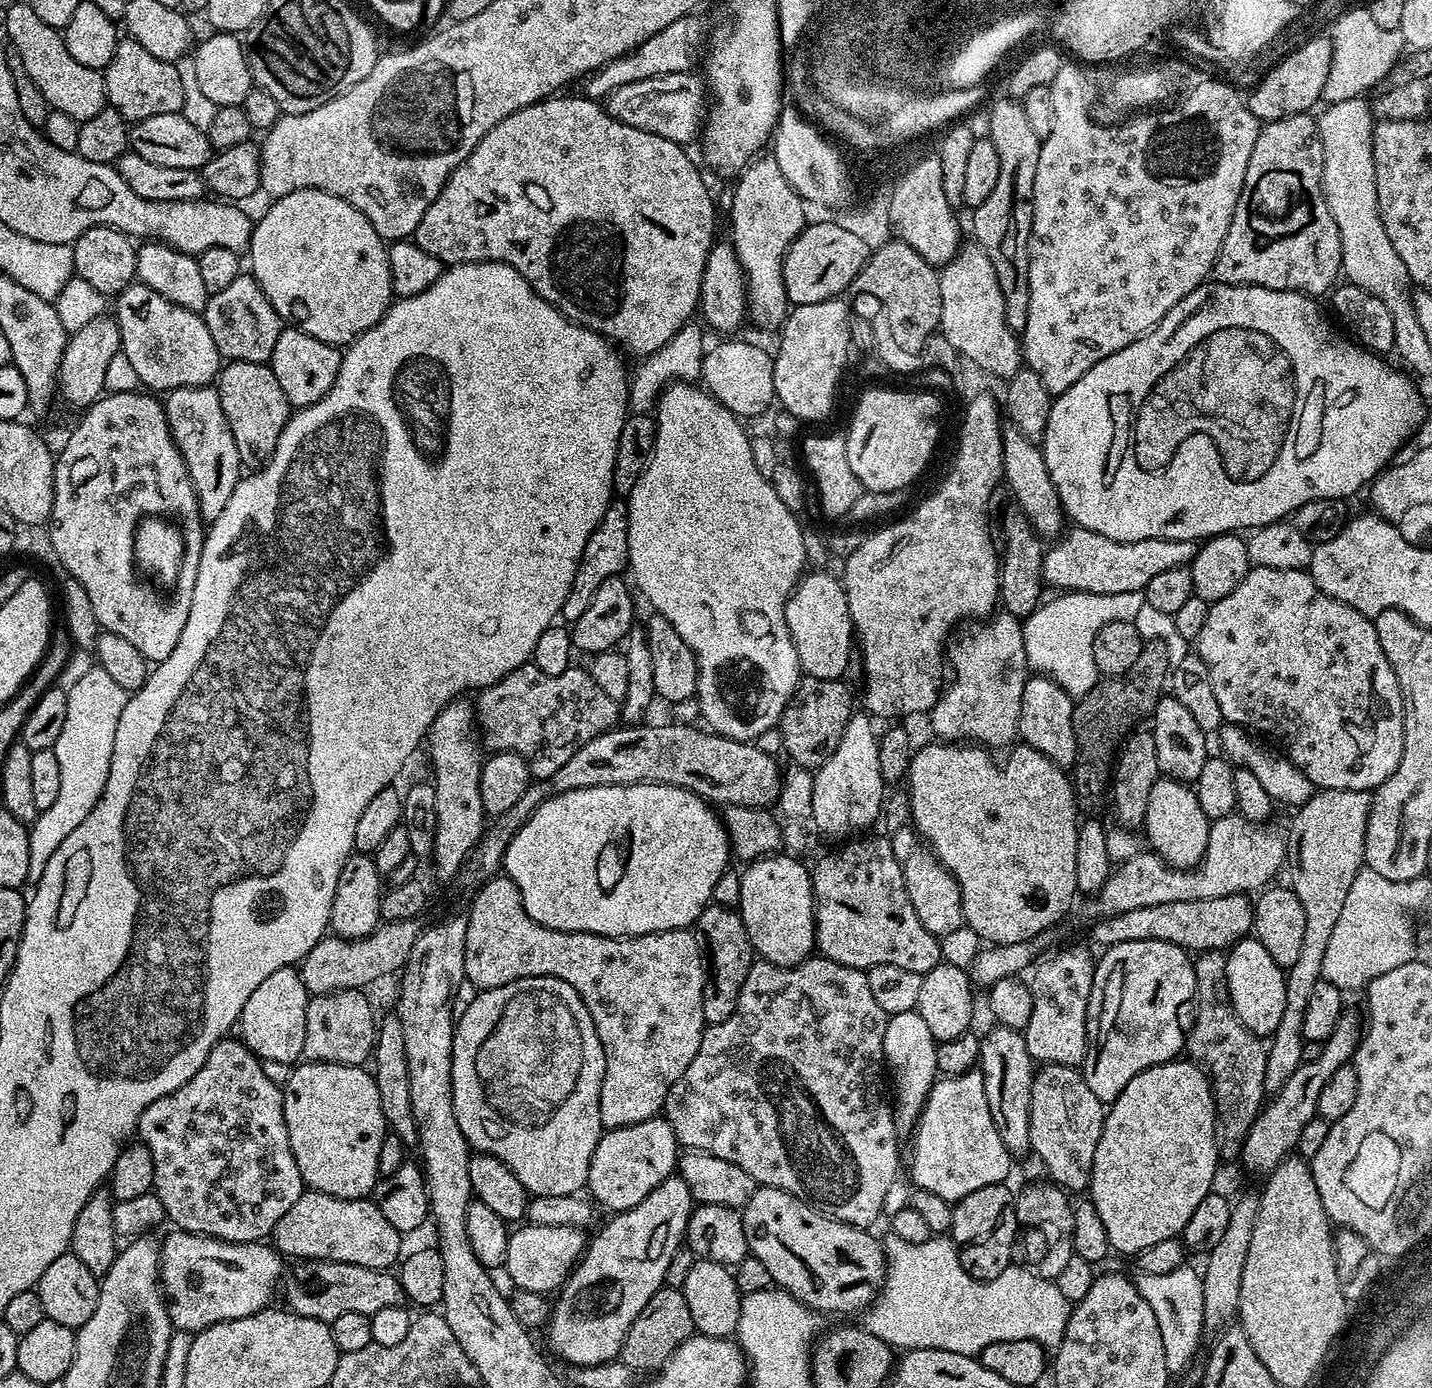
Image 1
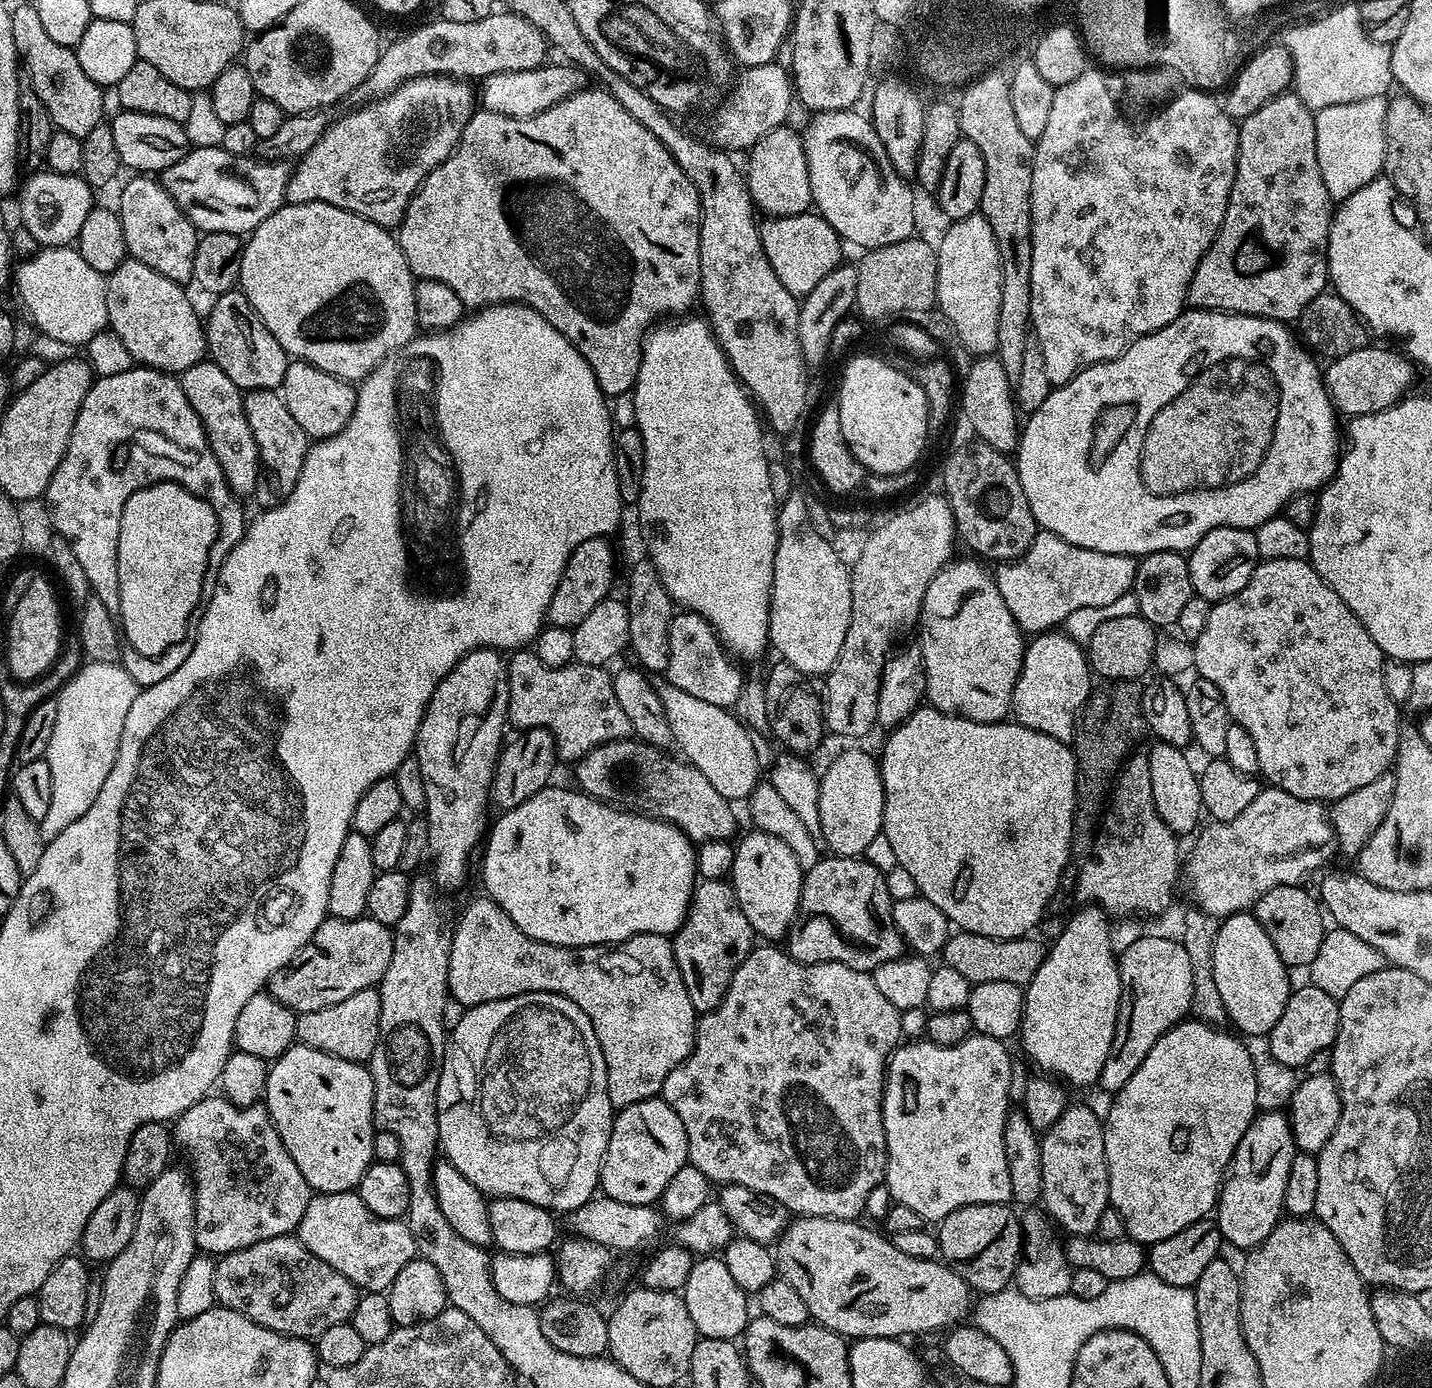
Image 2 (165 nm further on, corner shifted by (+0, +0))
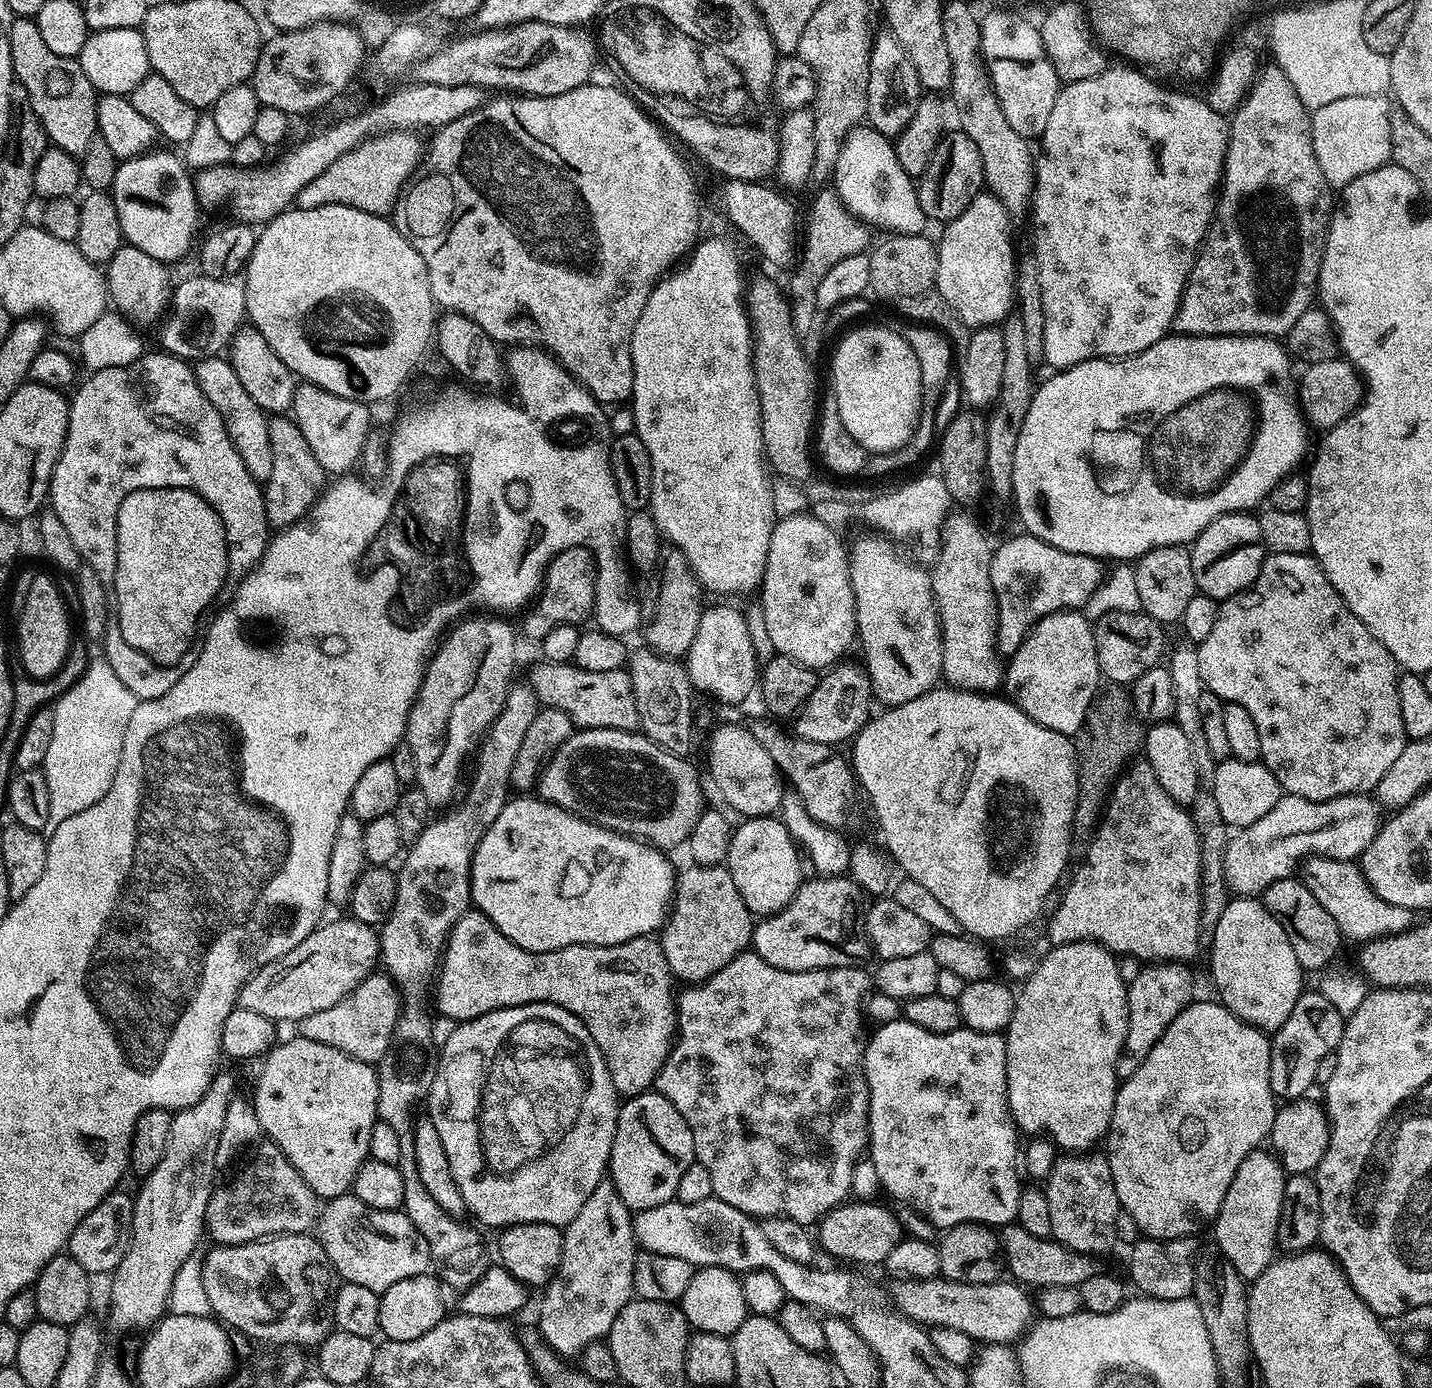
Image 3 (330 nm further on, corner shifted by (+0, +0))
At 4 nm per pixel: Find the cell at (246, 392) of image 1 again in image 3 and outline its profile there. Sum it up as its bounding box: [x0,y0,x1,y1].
[264,414,326,530]

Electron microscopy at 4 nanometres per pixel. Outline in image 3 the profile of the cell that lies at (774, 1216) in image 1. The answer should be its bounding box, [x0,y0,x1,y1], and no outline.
[902,1278,1034,1346]

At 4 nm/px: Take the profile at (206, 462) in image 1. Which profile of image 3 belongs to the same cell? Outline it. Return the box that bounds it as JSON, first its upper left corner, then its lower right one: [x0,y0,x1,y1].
[194,355,274,482]

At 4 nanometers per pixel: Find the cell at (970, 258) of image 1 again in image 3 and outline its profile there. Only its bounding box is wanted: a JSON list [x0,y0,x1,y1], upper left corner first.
[934,190,1018,330]

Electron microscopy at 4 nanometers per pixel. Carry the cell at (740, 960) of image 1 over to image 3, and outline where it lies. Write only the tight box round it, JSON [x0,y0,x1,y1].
[658,863,754,982]

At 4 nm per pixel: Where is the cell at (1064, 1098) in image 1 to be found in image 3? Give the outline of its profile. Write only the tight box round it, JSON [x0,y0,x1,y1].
[1043,1156,1122,1256]

